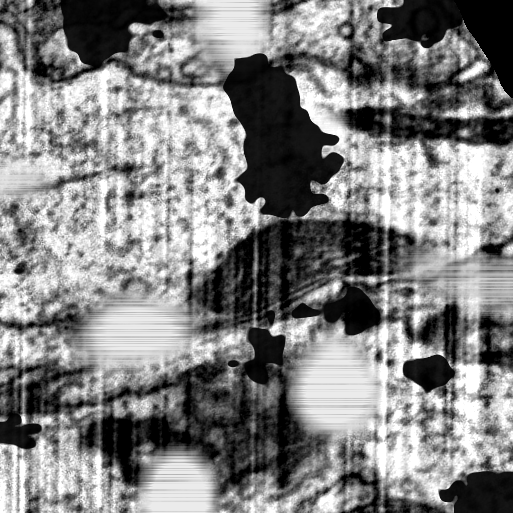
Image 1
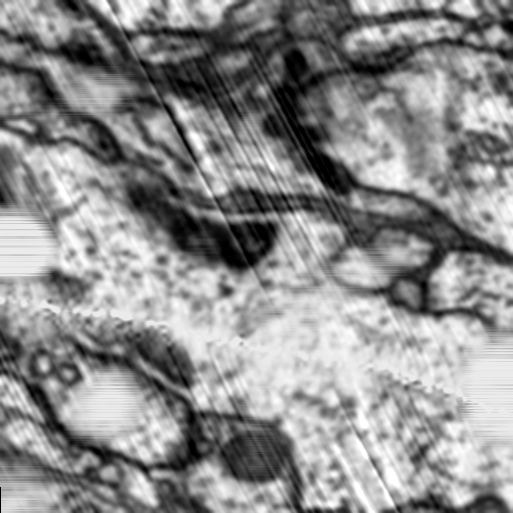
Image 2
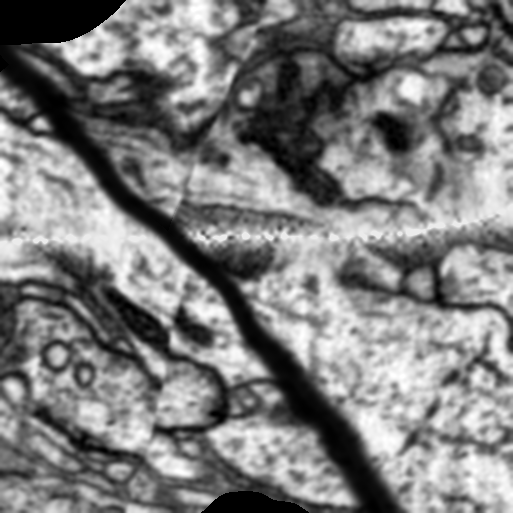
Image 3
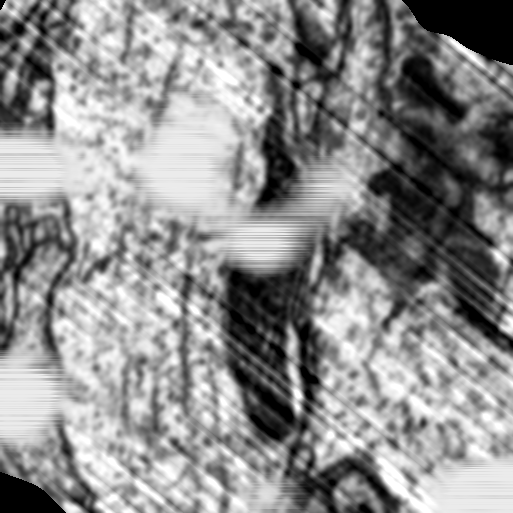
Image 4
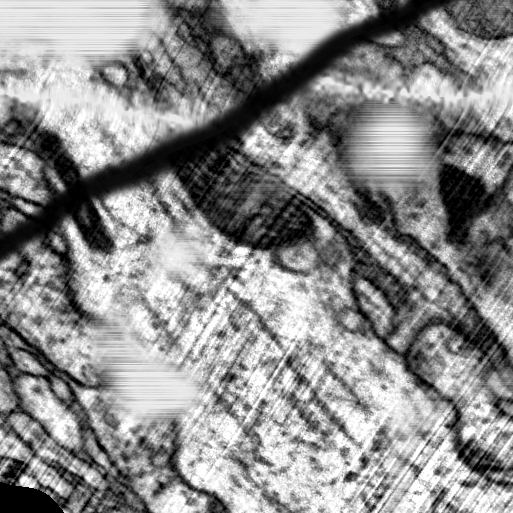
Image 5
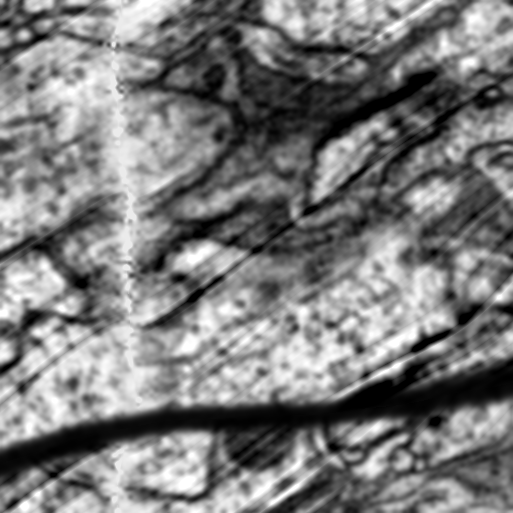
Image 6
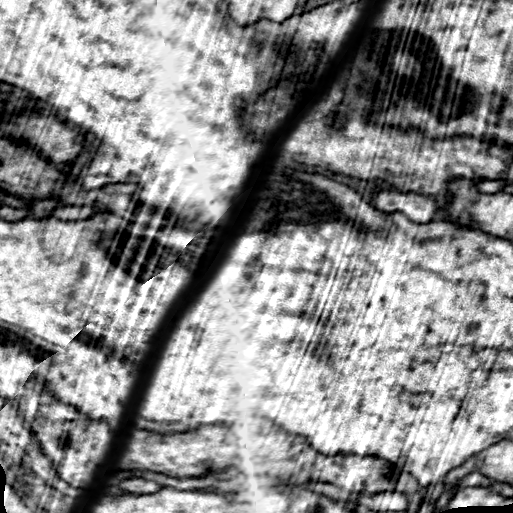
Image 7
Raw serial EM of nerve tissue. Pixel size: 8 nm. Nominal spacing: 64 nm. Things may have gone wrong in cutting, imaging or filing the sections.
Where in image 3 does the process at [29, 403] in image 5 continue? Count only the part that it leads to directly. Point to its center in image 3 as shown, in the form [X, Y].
[162, 453]

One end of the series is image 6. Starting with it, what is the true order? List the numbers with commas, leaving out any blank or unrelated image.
6, 2, 3, 5, 1, 7, 4

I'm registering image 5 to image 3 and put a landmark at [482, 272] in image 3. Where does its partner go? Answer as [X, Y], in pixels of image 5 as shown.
[454, 360]

